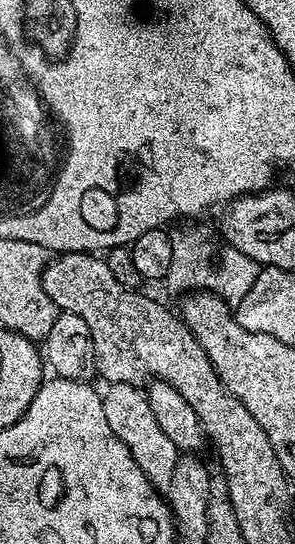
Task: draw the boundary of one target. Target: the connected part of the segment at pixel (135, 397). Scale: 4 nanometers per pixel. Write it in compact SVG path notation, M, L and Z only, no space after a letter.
M109 383L103 388L100 400L102 413L106 413L110 429L114 429L114 437L127 445L134 461L138 461L138 469L142 469L153 487L167 489L170 477L174 477L174 465L180 460L181 452L177 451L174 441L162 433L154 412L150 409L147 394L133 383Z

